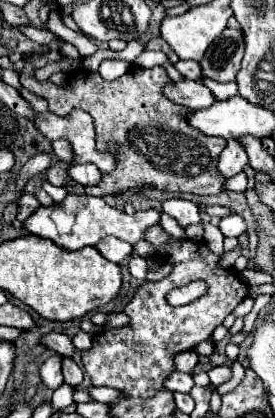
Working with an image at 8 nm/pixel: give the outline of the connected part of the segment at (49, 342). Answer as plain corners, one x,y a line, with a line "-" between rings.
48,333
48,335
40,337
40,345
60,353
62,357
70,357
70,353
74,351
72,339
68,335
62,335
62,333

